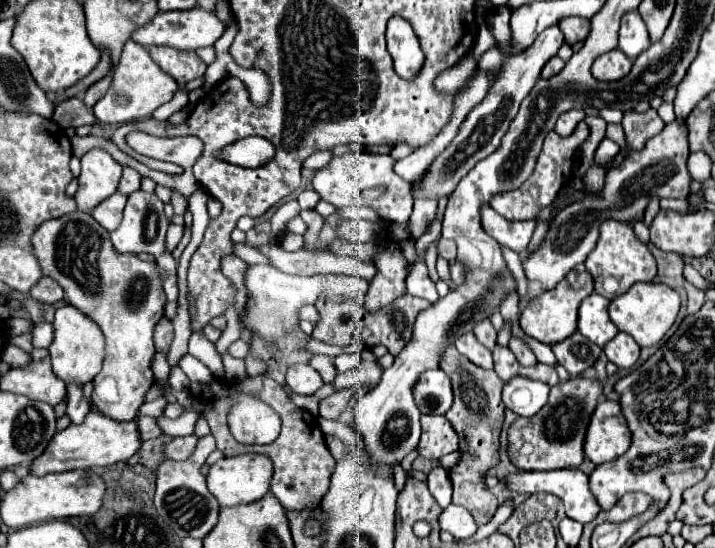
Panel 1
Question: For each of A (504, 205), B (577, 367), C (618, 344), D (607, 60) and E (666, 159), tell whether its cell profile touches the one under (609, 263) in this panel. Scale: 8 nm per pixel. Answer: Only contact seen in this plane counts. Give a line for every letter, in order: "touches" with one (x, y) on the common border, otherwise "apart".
A: apart
B: apart
C: apart
D: apart
E: touches (599, 234)

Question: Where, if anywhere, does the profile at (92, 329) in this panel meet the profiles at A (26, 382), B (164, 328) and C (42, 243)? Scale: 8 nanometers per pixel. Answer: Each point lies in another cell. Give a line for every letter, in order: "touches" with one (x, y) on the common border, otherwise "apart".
A: touches (56, 373)
B: apart
C: touches (100, 329)

